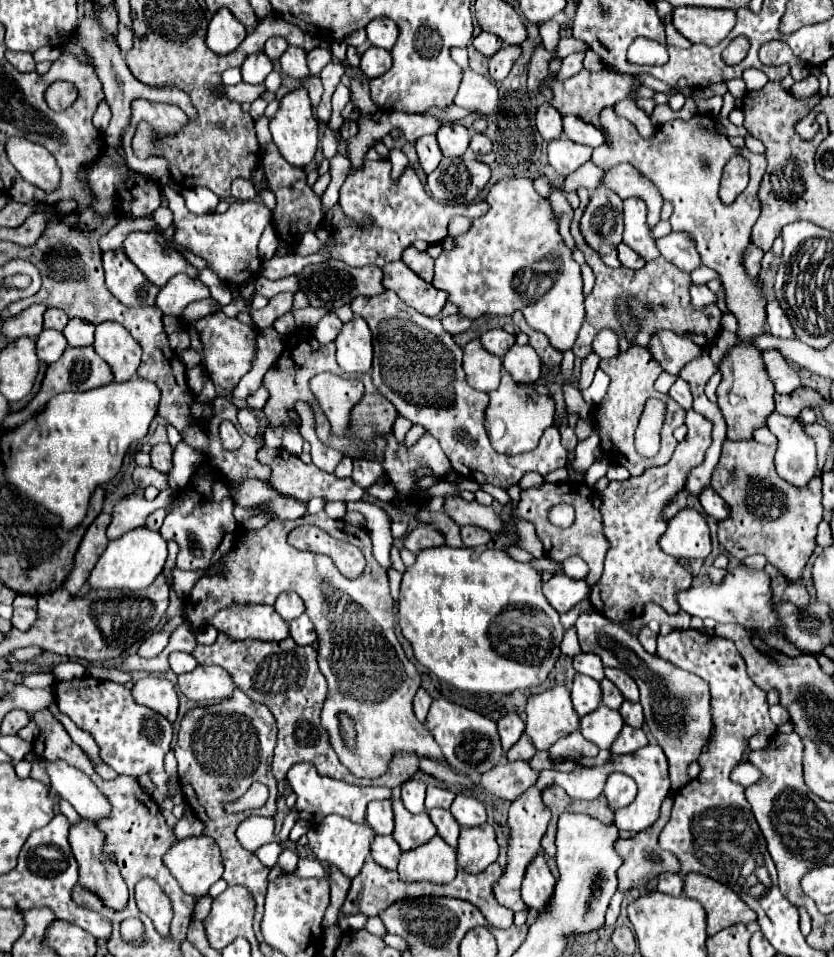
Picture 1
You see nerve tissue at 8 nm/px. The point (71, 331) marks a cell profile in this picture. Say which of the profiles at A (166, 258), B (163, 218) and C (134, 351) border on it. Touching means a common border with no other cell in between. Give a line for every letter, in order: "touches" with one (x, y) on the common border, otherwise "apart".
A: apart
B: apart
C: touches (93, 335)

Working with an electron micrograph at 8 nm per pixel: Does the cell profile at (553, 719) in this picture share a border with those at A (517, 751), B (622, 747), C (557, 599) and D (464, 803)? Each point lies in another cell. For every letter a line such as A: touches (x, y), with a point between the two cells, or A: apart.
A: touches (530, 740)
B: apart
C: apart
D: apart

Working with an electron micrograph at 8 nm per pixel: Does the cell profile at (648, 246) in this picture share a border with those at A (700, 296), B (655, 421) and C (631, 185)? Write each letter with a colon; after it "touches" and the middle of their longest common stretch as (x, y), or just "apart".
A: apart
B: apart
C: touches (646, 208)

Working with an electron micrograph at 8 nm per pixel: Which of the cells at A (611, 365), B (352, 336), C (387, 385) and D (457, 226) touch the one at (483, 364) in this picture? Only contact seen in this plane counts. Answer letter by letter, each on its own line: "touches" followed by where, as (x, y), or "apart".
A: apart
B: apart
C: touches (466, 378)
D: apart

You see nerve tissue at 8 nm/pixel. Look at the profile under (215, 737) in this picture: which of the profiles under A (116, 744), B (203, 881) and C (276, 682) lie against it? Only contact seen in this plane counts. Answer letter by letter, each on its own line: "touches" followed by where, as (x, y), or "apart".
A: touches (183, 793)
B: touches (219, 851)
C: touches (275, 724)

